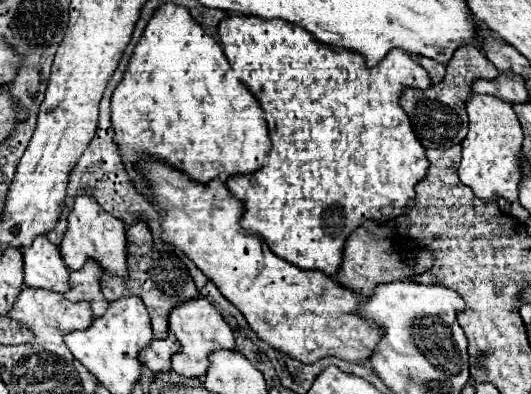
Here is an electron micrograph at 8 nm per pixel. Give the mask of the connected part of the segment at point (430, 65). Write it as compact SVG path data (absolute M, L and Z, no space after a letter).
M412 57L412 59L414 59L414 61L418 61L418 63L428 71L428 75L430 75L432 83L442 81L442 77L444 77L444 73L446 73L446 67L444 67L444 65L440 65L438 61L426 59L426 57Z

